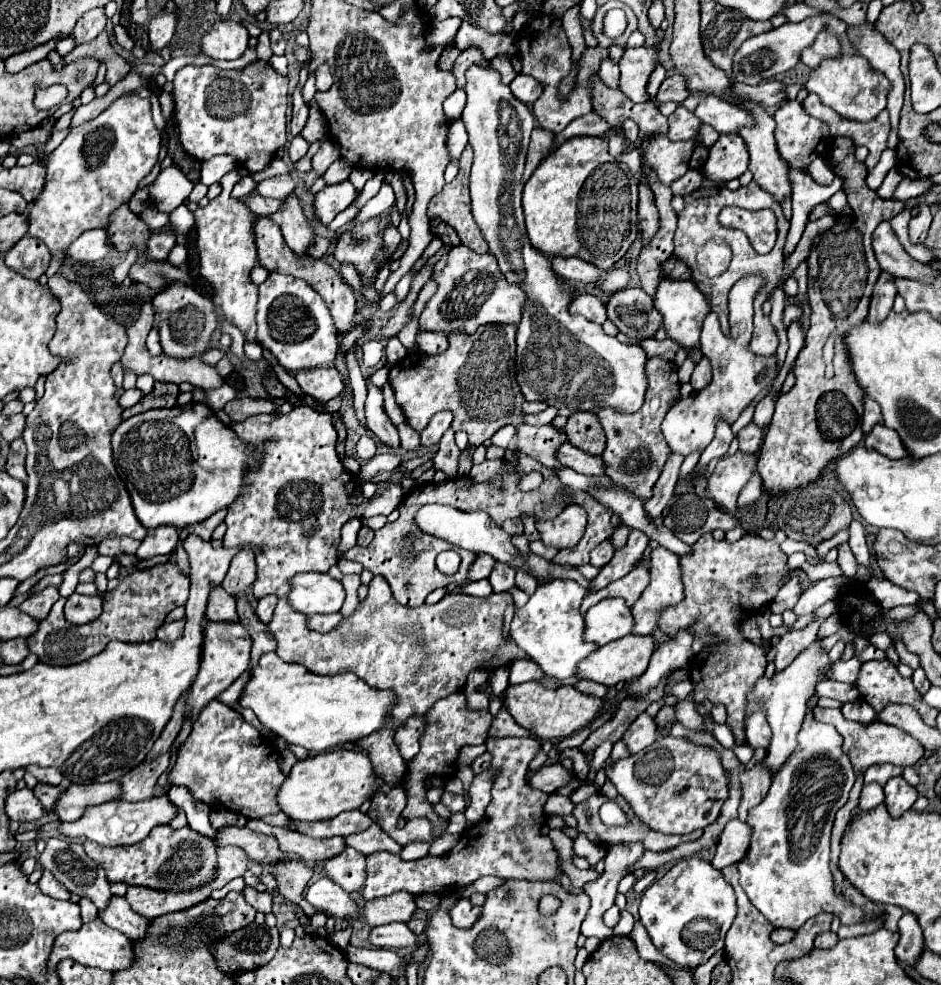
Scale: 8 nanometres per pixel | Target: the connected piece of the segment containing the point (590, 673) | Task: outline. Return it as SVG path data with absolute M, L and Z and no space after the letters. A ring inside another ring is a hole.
M628 634L626 638L618 642L610 642L606 646L600 646L590 654L588 658L582 660L582 666L578 666L578 676L600 682L604 686L616 686L618 682L630 682L638 676L642 676L650 664L650 658L656 650L656 638L654 636L640 636L640 634Z

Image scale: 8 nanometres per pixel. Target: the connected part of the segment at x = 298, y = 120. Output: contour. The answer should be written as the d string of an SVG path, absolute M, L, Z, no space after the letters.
M296 84L294 92L292 92L292 122L290 122L292 134L298 134L302 130L306 118L308 118L308 104L302 98L300 84Z

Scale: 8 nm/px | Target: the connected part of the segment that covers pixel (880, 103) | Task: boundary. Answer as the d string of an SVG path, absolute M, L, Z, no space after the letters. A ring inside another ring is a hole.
M842 56L836 60L822 62L822 66L818 66L818 70L810 74L804 88L808 92L818 94L820 102L830 106L832 110L838 110L842 118L848 118L854 122L870 122L886 108L886 100L888 100L888 92L892 84L880 70L874 70L866 62L866 58Z

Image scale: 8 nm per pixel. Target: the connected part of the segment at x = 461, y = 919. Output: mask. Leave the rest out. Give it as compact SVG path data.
M460 898L454 902L454 906L448 910L454 926L458 928L466 928L466 926L472 926L480 914L480 908L478 906L472 906L468 898Z

